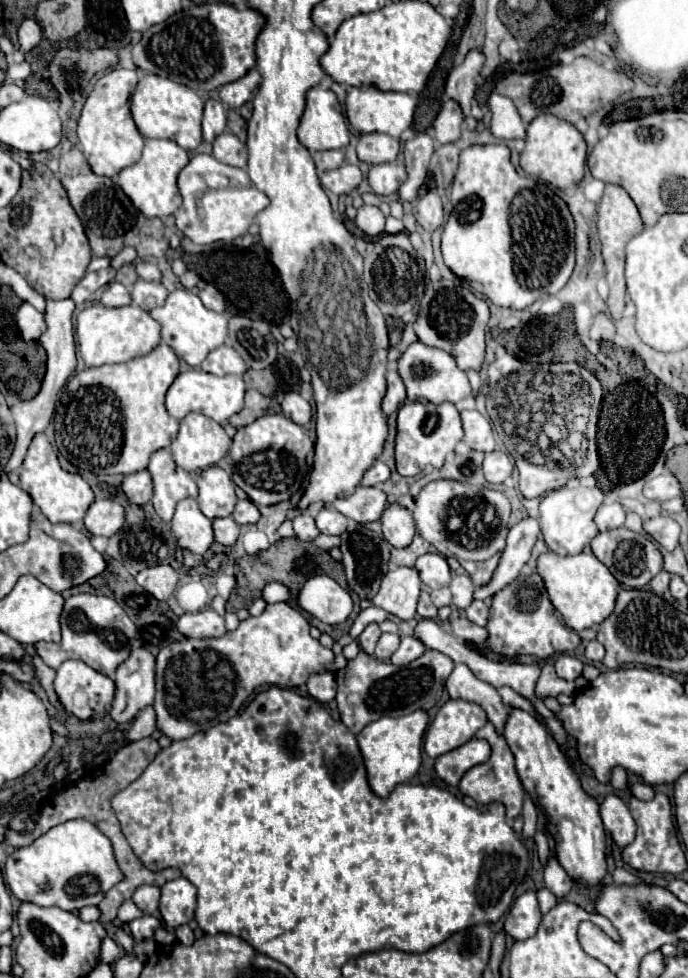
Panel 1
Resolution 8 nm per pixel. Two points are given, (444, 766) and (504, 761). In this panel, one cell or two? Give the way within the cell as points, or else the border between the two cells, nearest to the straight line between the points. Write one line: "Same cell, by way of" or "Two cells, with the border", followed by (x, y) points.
Two cells, with the border (457, 787), (463, 775), (471, 767), (485, 763), (485, 761), (490, 759), (491, 744), (486, 739), (478, 739), (475, 736)

